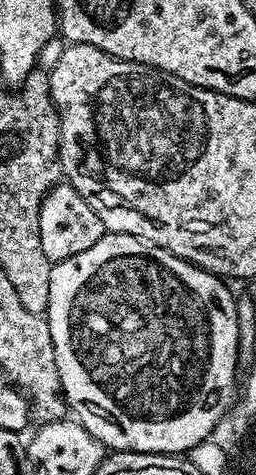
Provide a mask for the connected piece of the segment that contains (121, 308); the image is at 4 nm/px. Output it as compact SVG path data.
M107 235L100 239L100 243L96 247L92 247L88 253L76 255L72 261L59 261L56 267L50 270L50 286L48 287L48 307L44 314L48 327L52 331L52 343L56 351L56 365L60 371L60 379L62 380L62 392L64 394L65 404L70 405L70 409L77 422L82 424L92 436L99 441L107 450L123 449L126 453L182 453L189 454L190 449L211 440L215 436L214 428L222 421L222 416L226 413L226 408L234 401L234 384L238 381L240 368L237 359L238 345L238 328L240 319L238 319L238 305L234 302L234 297L230 294L230 289L225 280L219 277L217 273L209 273L206 269L201 269L198 265L193 265L190 261L179 261L176 255L167 253L158 248L157 245L142 242L138 237L124 237L121 235Z

